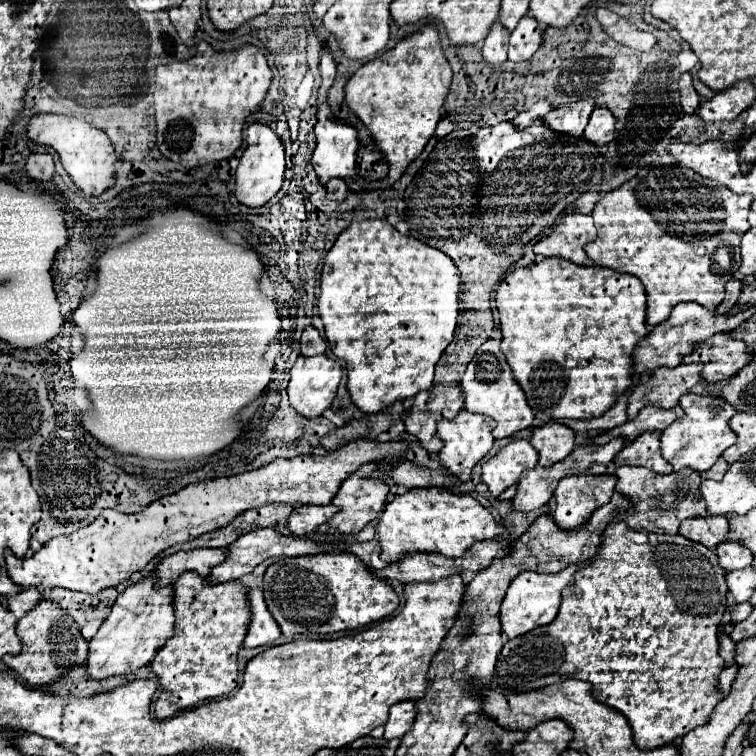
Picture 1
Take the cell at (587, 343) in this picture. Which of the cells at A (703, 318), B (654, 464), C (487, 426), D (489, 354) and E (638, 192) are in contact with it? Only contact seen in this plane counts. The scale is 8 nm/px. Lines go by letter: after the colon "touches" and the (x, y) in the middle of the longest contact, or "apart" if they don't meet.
A: touches (634, 351)
B: apart
C: apart
D: touches (514, 377)
E: touches (636, 278)

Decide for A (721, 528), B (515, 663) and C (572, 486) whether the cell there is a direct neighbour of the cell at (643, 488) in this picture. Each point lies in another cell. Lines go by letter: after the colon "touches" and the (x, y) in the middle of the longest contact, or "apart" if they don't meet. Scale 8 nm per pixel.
A: touches (689, 518)
B: touches (644, 530)
C: touches (616, 482)

